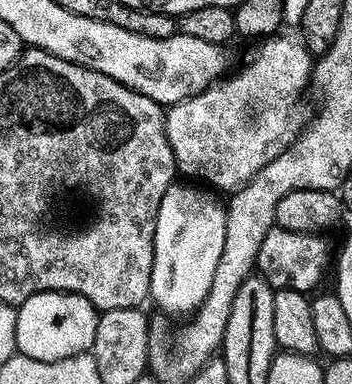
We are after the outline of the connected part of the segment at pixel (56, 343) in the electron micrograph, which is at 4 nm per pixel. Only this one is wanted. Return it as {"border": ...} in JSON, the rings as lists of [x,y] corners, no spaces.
{"border":[[[51,291],[31,295],[20,302],[17,311],[17,347],[26,357],[43,359],[63,359],[71,351],[93,348],[99,335],[99,323],[103,310],[95,299],[79,291]]]}

